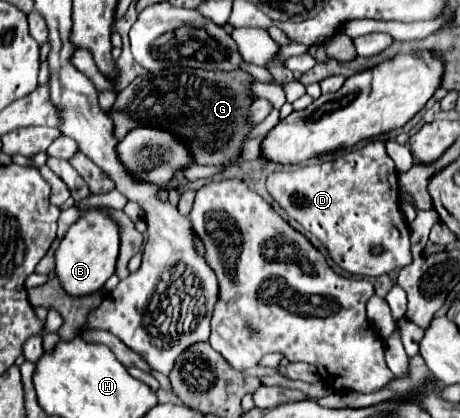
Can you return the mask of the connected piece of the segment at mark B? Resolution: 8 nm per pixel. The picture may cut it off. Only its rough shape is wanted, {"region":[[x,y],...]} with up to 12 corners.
{"region":[[82,214],[56,250],[56,274],[86,296],[114,274],[120,226]]}

